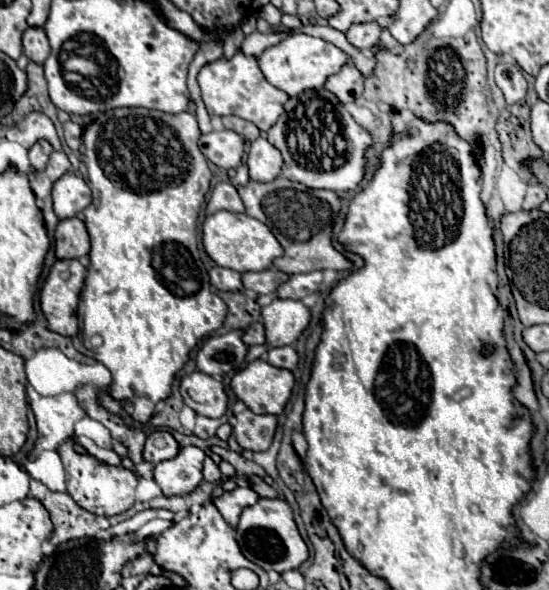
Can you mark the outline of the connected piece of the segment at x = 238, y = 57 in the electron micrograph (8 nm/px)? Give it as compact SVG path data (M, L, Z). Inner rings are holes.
M237 52L231 60L215 60L199 70L197 82L201 86L201 98L207 106L207 112L211 118L215 116L239 116L249 122L253 122L259 130L269 130L275 126L277 118L285 110L285 102L289 96L281 92L279 88L271 86L263 72L257 66L257 58L245 56L243 52Z

